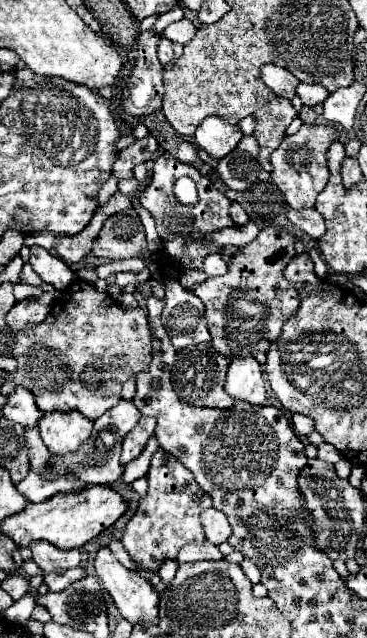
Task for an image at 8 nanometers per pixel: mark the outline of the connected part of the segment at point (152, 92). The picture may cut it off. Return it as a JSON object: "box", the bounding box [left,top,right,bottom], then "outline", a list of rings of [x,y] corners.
{"box":[123,30,163,116],"outline":[[[145,30],[139,36],[139,58],[135,62],[127,88],[123,90],[123,98],[131,102],[131,104],[123,104],[123,112],[127,114],[147,116],[161,108],[163,66],[157,60],[159,40],[161,34],[155,34],[153,30]]]}

